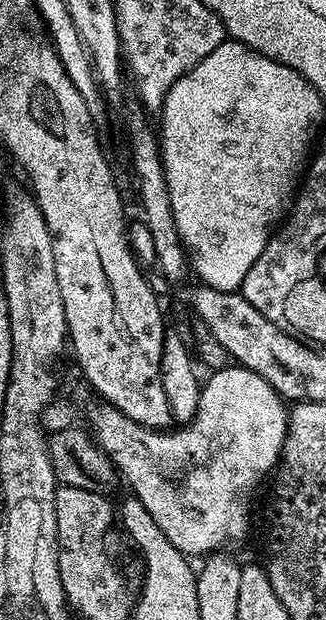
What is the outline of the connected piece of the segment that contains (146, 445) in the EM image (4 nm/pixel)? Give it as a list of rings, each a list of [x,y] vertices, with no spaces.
[[[228,364],[210,377],[202,383],[198,405],[193,410],[195,419],[184,430],[175,430],[172,434],[158,434],[158,429],[135,422],[110,404],[98,404],[91,410],[89,430],[96,444],[109,456],[122,481],[131,485],[130,493],[141,500],[161,532],[186,556],[218,551],[226,538],[246,532],[251,497],[259,481],[278,467],[287,435],[288,407],[257,372]]]

